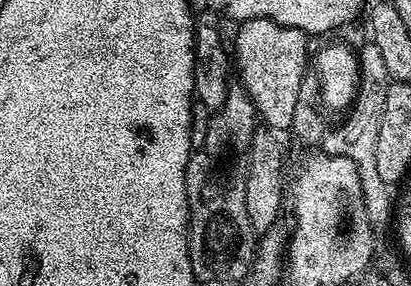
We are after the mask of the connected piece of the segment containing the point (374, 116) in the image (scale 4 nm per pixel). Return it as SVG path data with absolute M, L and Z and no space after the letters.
M366 42L362 50L360 49L358 64L361 72L357 92L353 104L345 113L346 121L339 128L332 129L331 127L325 133L320 148L329 156L343 156L344 158L352 158L352 162L356 162L360 174L366 217L371 224L381 226L390 216L391 189L376 171L376 134L380 130L380 114L384 114L384 98L388 94L392 81L384 66L384 57L381 56L380 49L373 42Z

